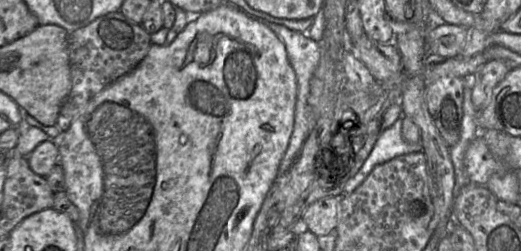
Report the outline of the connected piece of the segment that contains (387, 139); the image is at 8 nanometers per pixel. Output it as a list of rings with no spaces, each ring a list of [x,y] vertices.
[[[403,116],[398,118],[390,128],[382,131],[374,148],[361,168],[346,182],[344,195],[352,193],[359,187],[376,166],[399,156],[414,152],[422,152],[423,146],[421,143],[410,144],[403,139],[403,118]]]

